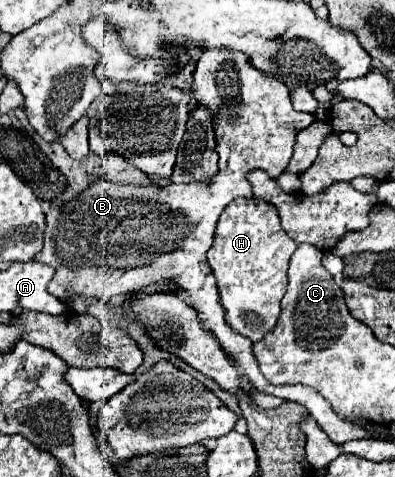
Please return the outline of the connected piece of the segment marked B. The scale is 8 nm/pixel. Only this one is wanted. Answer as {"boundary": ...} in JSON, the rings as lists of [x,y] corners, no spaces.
{"boundary":[[[202,50],[194,70],[194,96],[218,118],[214,124],[218,138],[216,150],[220,156],[218,174],[208,182],[188,184],[190,194],[160,194],[154,182],[134,186],[96,178],[62,208],[50,208],[46,214],[44,248],[32,258],[56,270],[52,282],[48,282],[48,292],[60,302],[68,302],[74,296],[114,298],[134,294],[160,280],[172,280],[176,290],[190,294],[190,306],[198,312],[200,324],[218,340],[224,354],[234,360],[254,390],[308,406],[312,418],[336,444],[366,438],[368,434],[364,434],[360,426],[340,420],[314,388],[302,384],[274,386],[264,378],[252,354],[252,342],[234,332],[224,320],[216,280],[206,260],[222,210],[234,198],[252,196],[252,186],[248,186],[246,180],[248,170],[260,168],[272,174],[272,178],[278,178],[292,158],[296,134],[308,128],[316,118],[294,110],[288,88],[274,74],[254,68],[250,56],[236,50]]]}

